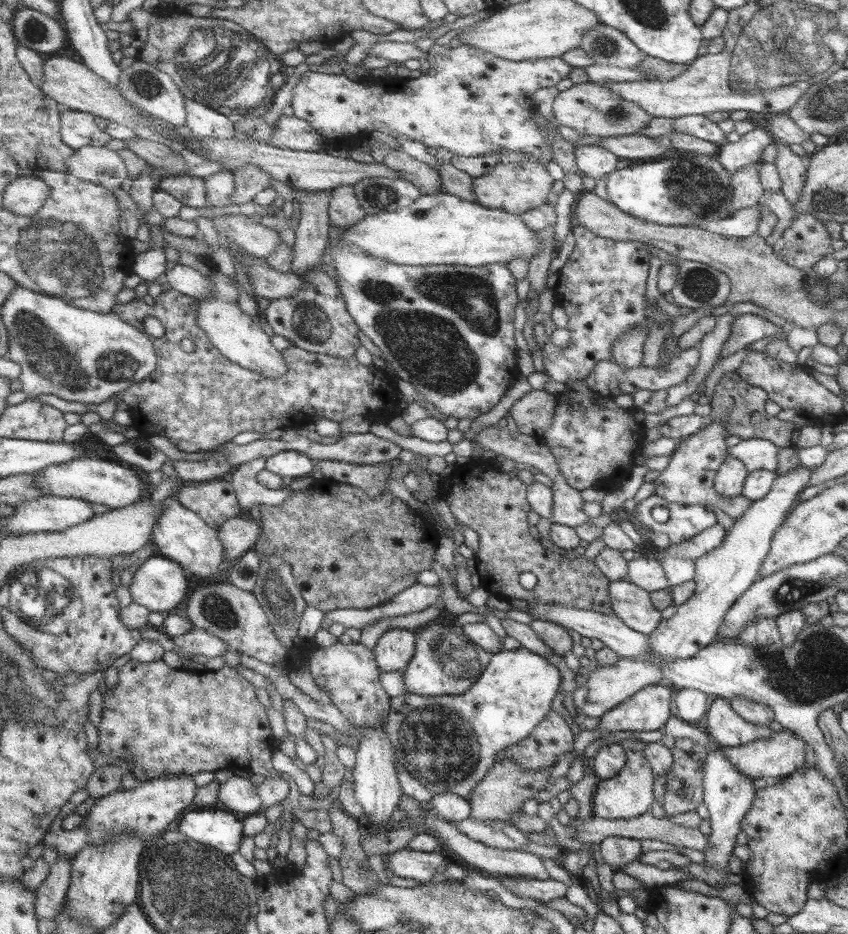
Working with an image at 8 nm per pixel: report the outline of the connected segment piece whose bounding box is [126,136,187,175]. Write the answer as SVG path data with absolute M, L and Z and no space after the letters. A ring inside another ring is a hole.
M134 137L126 140L128 149L134 154L143 158L149 165L154 168L162 168L172 175L187 175L185 168L186 162L179 153L175 153L172 148L155 141Z

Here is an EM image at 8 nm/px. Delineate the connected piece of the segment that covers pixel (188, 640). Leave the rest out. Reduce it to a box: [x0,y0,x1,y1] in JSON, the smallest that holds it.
[171,628,227,659]

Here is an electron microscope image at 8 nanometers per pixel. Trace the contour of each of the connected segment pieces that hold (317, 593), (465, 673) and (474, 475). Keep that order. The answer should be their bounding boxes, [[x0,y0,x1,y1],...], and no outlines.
[[253,479,442,612],[404,621,493,697],[438,459,613,615]]

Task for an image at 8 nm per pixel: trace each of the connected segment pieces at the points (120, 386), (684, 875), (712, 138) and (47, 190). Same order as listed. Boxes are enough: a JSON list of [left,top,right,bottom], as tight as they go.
[[2,286,157,404],[620,859,693,888],[673,115,727,146],[3,176,52,217]]

